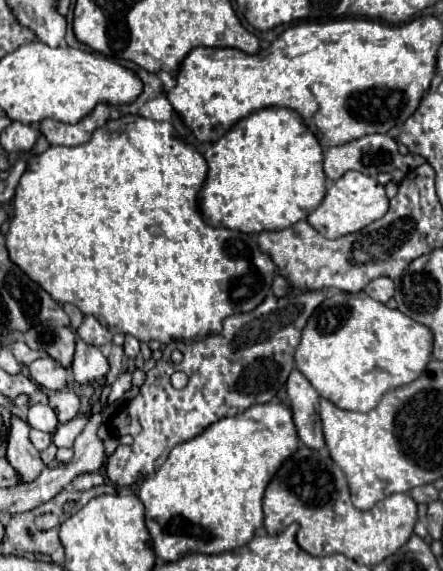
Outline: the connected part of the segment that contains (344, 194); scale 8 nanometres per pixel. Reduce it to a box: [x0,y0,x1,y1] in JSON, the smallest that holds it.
[307,172,389,240]

